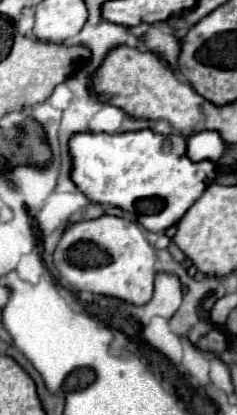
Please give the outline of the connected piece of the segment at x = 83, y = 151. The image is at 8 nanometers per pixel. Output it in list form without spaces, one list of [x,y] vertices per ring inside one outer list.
[[[151,129],[143,131],[131,131],[131,133],[77,133],[69,141],[69,149],[73,155],[73,183],[93,201],[101,205],[115,205],[125,211],[129,211],[133,217],[139,219],[139,223],[147,231],[165,231],[181,221],[181,217],[187,213],[187,209],[203,195],[203,191],[215,181],[217,171],[213,161],[191,161],[185,153],[185,141],[175,139],[175,135],[169,135],[171,139],[171,151],[161,151],[161,141],[165,135],[159,135]]]

